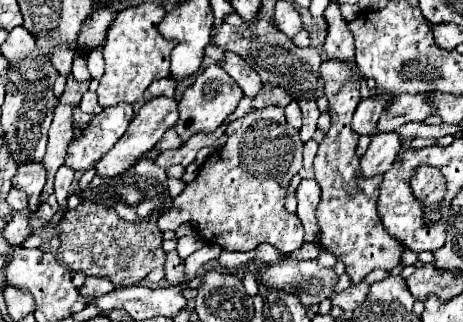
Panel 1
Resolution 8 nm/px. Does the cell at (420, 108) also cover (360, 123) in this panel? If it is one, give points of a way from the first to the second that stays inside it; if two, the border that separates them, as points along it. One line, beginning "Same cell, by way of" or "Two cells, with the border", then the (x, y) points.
Two cells, with the border (376, 132), (374, 129), (377, 126), (377, 121), (380, 119), (381, 113), (385, 110), (387, 103)

